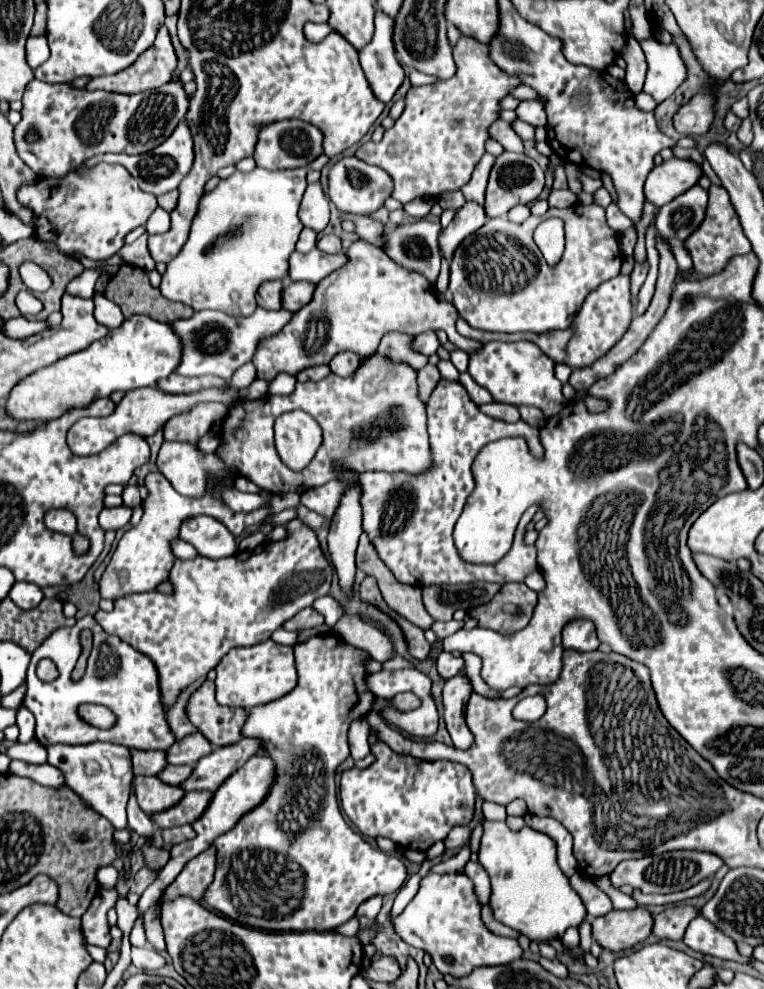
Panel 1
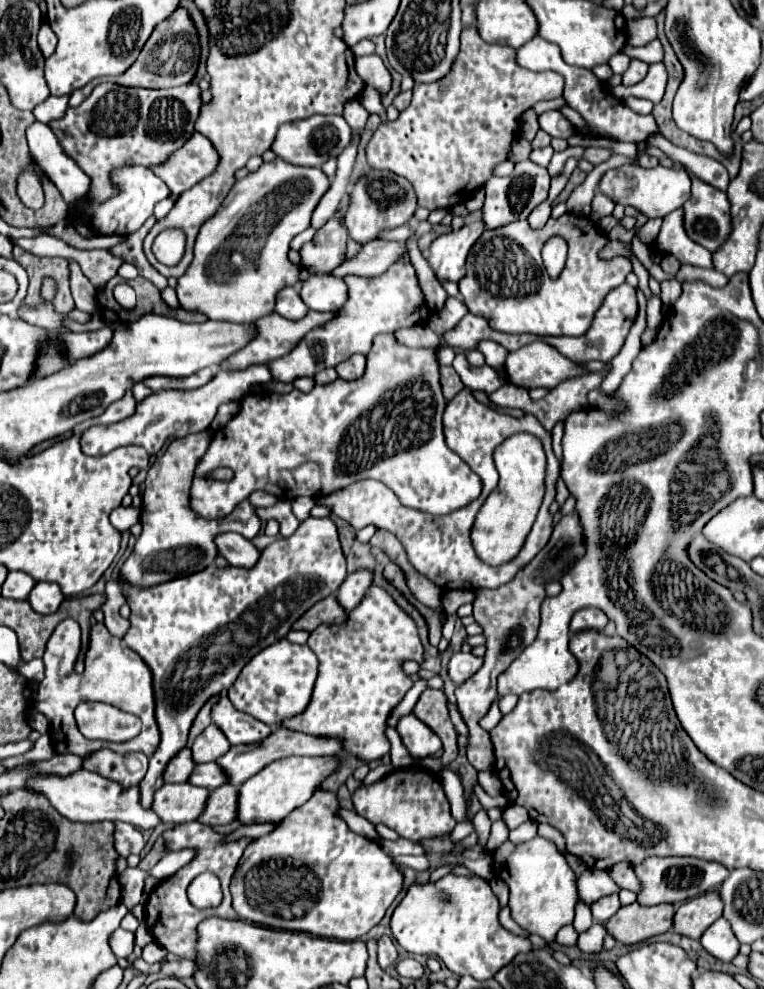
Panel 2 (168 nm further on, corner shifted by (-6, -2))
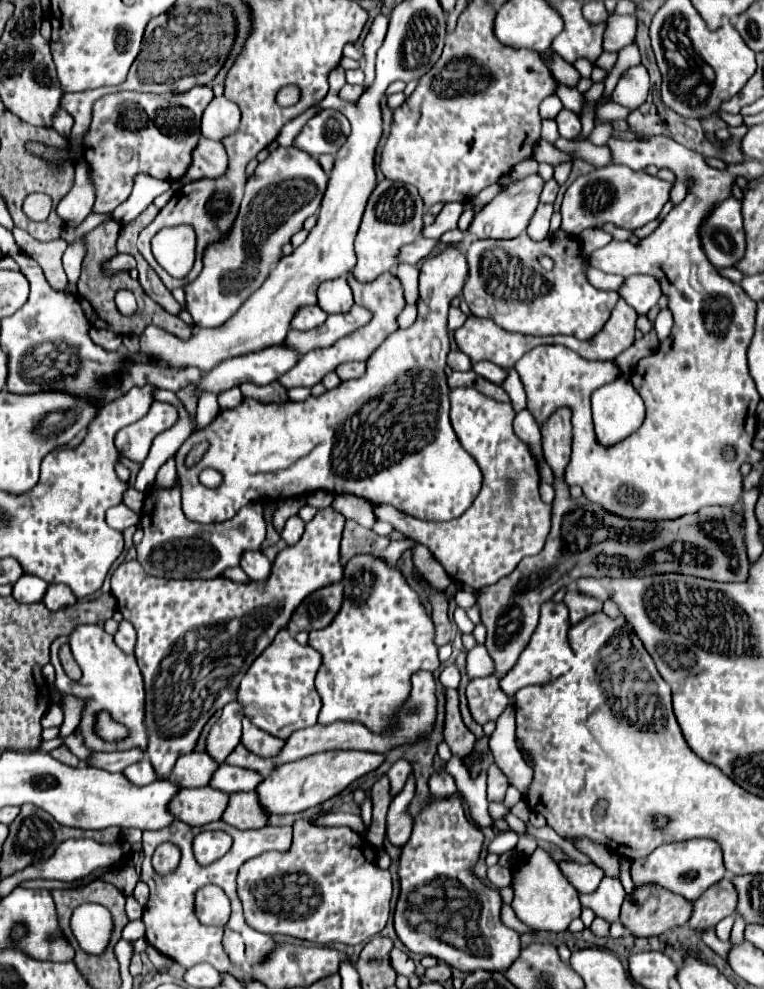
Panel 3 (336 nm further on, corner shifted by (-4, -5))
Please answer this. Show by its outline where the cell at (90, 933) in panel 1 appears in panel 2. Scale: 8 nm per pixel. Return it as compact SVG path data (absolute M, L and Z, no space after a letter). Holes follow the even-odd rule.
M123 928L113 932L111 948L119 958L129 958L131 952L133 952L133 946L135 946L135 934L133 932L127 932Z

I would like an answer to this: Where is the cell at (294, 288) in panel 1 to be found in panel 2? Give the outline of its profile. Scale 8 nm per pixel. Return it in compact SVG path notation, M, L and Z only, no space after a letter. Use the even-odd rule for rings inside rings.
M313 276L301 286L301 298L311 310L335 312L347 302L347 284L339 276Z

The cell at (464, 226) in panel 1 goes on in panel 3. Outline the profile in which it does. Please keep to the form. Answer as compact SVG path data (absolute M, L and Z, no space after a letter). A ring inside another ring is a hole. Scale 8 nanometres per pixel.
M453 245L445 247L421 265L417 321L409 329L397 329L383 341L383 345L379 345L379 349L375 349L367 359L367 371L363 377L345 381L319 397L309 395L305 401L259 403L255 399L243 399L235 409L221 411L207 429L193 433L183 443L183 451L179 455L175 453L185 517L197 523L221 523L231 519L251 501L283 501L289 497L305 497L317 489L335 495L351 493L373 503L387 503L411 517L427 521L449 521L463 515L481 491L481 471L475 459L463 451L453 427L449 425L445 365L449 353L447 309L449 301L461 293L465 279L465 253ZM203 441L209 443L209 449L193 467L187 467L187 453ZM205 467L213 467L223 473L223 483L217 489L207 489L199 483L199 473Z

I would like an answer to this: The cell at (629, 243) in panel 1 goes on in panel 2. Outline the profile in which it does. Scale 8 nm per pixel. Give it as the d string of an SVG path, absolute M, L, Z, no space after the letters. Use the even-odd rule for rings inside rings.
M655 218L655 220L647 220L641 228L637 228L635 230L635 234L641 238L641 242L643 244L653 244L653 240L657 238L657 234L659 234L659 228L661 228L661 218Z

